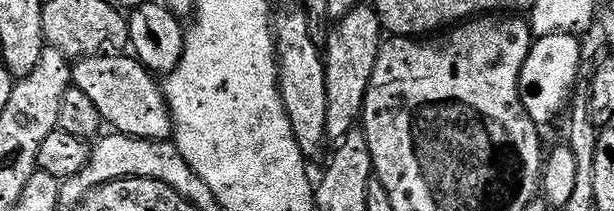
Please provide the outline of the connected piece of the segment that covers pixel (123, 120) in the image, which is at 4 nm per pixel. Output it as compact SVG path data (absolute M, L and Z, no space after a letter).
M120 55L112 61L90 61L80 69L82 92L96 107L99 118L111 125L111 130L125 133L128 137L161 141L171 136L171 115L159 82L153 80L157 81L150 70L130 55Z

